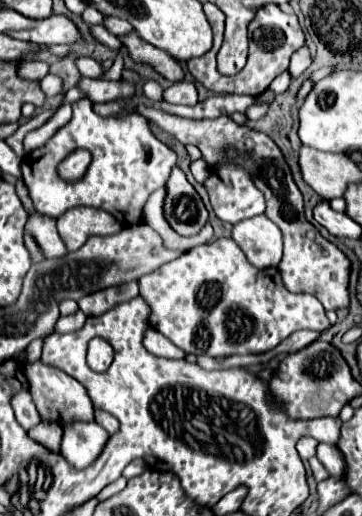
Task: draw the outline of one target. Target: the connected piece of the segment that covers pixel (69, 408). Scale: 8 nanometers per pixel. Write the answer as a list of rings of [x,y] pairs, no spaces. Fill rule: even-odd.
[[[41,359],[35,363],[25,363],[23,373],[25,373],[25,379],[29,383],[29,393],[33,397],[33,403],[35,403],[41,417],[57,421],[59,425],[65,425],[73,419],[93,421],[93,403],[91,403],[85,387],[77,379],[63,373],[61,369],[45,365]]]

